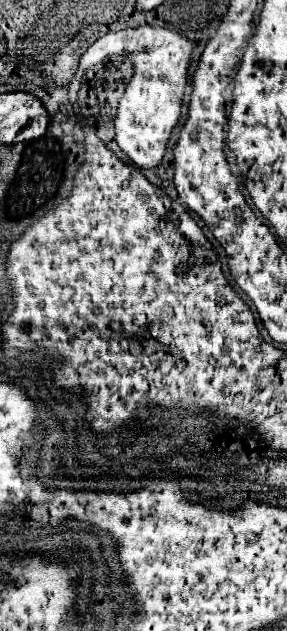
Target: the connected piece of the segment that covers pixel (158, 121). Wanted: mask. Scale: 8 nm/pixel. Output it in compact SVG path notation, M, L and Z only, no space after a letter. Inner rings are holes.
M140 26L118 34L110 32L98 38L92 46L96 46L102 60L108 46L112 46L110 54L126 54L132 60L134 76L116 114L116 142L138 168L158 168L166 156L172 132L180 122L194 42L170 28Z

